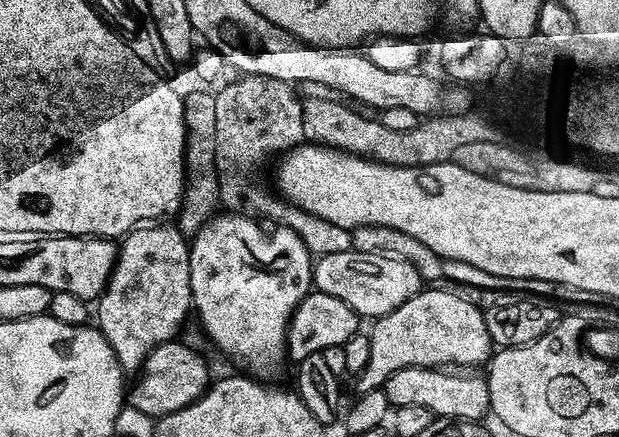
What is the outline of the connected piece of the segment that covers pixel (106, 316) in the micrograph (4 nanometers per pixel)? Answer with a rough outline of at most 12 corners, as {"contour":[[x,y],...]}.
{"contour":[[178,227],[123,235],[95,325],[125,372],[194,310]]}

